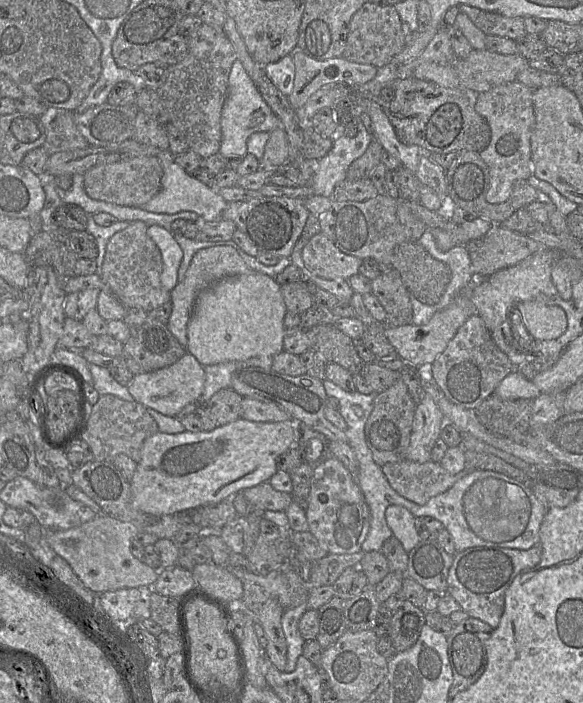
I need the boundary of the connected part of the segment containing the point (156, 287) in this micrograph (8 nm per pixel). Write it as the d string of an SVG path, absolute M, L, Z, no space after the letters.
M132 221L110 238L101 267L101 279L126 308L141 308L148 313L169 302L171 291L161 284L162 255L147 230L148 225L143 221Z

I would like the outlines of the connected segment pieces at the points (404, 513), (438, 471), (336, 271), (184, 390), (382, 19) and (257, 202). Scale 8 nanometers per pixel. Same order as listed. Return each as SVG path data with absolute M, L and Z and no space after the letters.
M390 505L385 517L393 536L401 542L406 552L410 552L421 541L415 528L415 516L405 507Z
M408 459L386 463L381 468L390 486L399 495L419 505L424 505L432 497L446 492L469 473L464 469L451 474L439 463L418 463Z
M321 231L304 246L302 260L313 275L329 280L348 280L362 264L360 258L341 252Z
M186 352L170 366L134 375L127 387L133 399L147 409L175 417L184 406L199 400L204 389L204 383L204 366L192 354Z
M365 2L350 20L348 38L342 57L351 62L381 68L390 63L405 45L406 37L395 7L392 5L378 6L373 2Z
M262 197L248 201L229 202L221 219L233 221L236 228L246 234L258 251L278 258L289 257L309 216L305 199L290 197Z

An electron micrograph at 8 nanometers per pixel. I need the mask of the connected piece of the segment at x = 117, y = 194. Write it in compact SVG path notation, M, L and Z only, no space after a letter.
M123 156L119 161L96 164L84 173L86 194L99 201L128 207L140 207L162 188L163 169L156 156Z

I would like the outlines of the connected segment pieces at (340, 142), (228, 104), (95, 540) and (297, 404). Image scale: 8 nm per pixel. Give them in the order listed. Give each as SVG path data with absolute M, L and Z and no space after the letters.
M353 116L353 126L357 127L355 137L337 134L333 138L331 150L314 163L311 178L311 193L330 198L336 185L346 179L350 164L361 157L373 140L361 119Z
M236 59L231 67L227 97L222 108L222 140L219 153L224 157L244 157L248 153L247 141L250 135L256 132L269 133L278 127L281 127L281 121L264 101L241 62Z
M109 515L96 516L77 527L67 530L47 531L47 542L65 559L82 582L96 594L127 588L151 586L158 578L158 571L139 561L131 553L131 543L138 534L138 527Z
M242 367L234 371L231 378L231 387L243 398L249 397L265 403L275 403L284 409L299 425L306 425L322 433L329 441L348 443L344 431L338 429L325 417L325 408L328 396L323 381L309 376L290 376L273 370L264 370L262 367Z

